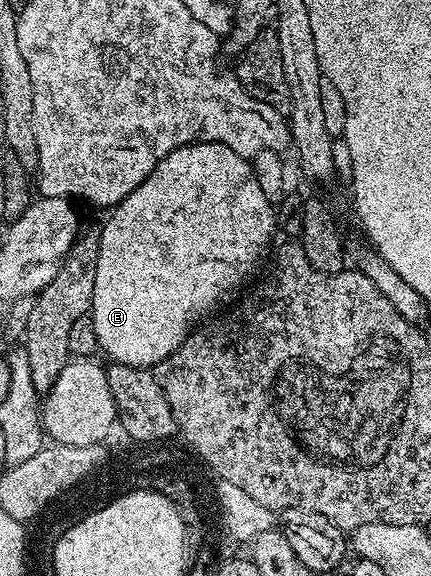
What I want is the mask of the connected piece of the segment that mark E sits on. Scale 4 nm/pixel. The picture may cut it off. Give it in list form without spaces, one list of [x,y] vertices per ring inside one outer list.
[[[195,141],[191,145],[184,145],[175,151],[171,151],[169,154],[167,154],[167,156],[165,156],[164,159],[160,161],[160,163],[154,167],[154,169],[149,173],[149,177],[147,179],[143,179],[143,183],[139,183],[139,187],[135,187],[135,191],[131,191],[131,195],[127,195],[125,198],[123,198],[123,200],[120,201],[120,203],[117,204],[110,213],[113,214],[111,214],[110,217],[106,219],[105,225],[102,224],[100,226],[101,242],[99,243],[99,259],[97,260],[97,270],[95,271],[95,291],[93,292],[93,307],[91,310],[91,316],[93,322],[95,323],[95,335],[97,336],[97,343],[100,352],[102,354],[105,352],[106,355],[110,357],[108,359],[110,362],[116,363],[118,365],[130,365],[136,369],[155,367],[160,361],[167,359],[170,355],[172,355],[172,353],[176,351],[183,342],[185,342],[186,337],[188,337],[189,334],[193,332],[198,322],[200,322],[202,319],[208,318],[210,316],[208,313],[211,312],[212,309],[215,308],[225,296],[228,295],[228,293],[235,292],[236,289],[239,288],[240,285],[243,284],[244,281],[256,271],[257,264],[259,264],[260,261],[265,257],[265,252],[267,252],[266,257],[270,252],[271,246],[274,244],[273,228],[278,228],[279,225],[279,217],[275,212],[275,205],[268,201],[266,195],[263,195],[263,188],[259,187],[259,180],[253,173],[252,164],[250,164],[246,158],[235,155],[235,151],[231,151],[231,147],[223,147],[223,143],[215,143],[214,141]]]

